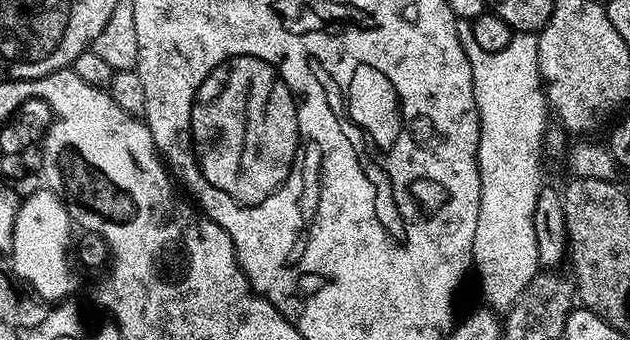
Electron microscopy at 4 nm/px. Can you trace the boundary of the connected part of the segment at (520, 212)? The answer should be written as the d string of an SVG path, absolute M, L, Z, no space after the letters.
M467 18L457 19L457 35L463 44L463 52L467 52L467 60L471 64L471 72L473 73L473 87L475 88L475 104L477 105L477 115L479 116L479 152L477 153L477 163L479 164L479 184L481 185L481 195L479 196L479 220L475 224L475 240L473 241L473 270L475 278L481 281L481 294L486 298L488 305L494 311L505 312L512 306L513 302L519 297L528 282L536 277L539 273L537 265L537 249L535 248L535 200L539 200L539 192L543 189L541 182L541 162L537 157L540 156L541 150L543 154L543 143L547 133L547 125L545 126L545 110L547 112L546 91L543 89L543 81L540 68L537 64L536 53L529 52L525 54L525 50L520 44L514 44L503 48L503 52L483 52L483 48L479 48L479 44L475 41L475 35L471 33L471 21Z

